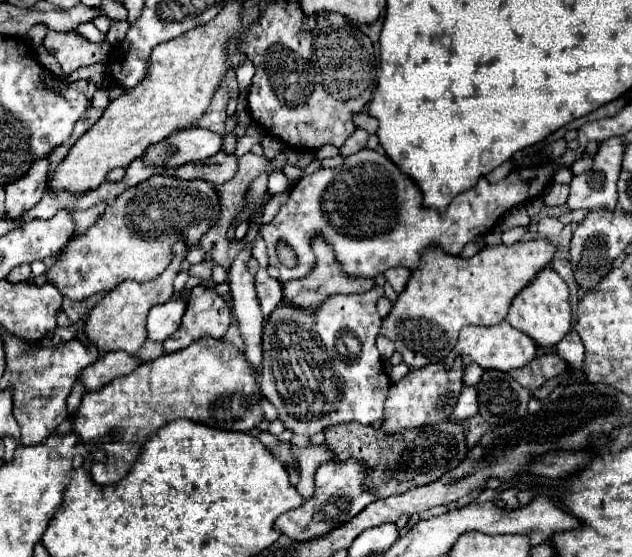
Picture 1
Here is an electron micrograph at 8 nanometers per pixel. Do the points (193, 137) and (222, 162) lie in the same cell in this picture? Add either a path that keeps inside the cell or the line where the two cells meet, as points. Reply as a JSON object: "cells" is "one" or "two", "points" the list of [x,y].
{"cells":"two","points":[[172,173],[176,171],[176,168],[188,162],[199,162],[204,161],[206,158],[211,158],[222,149]]}

